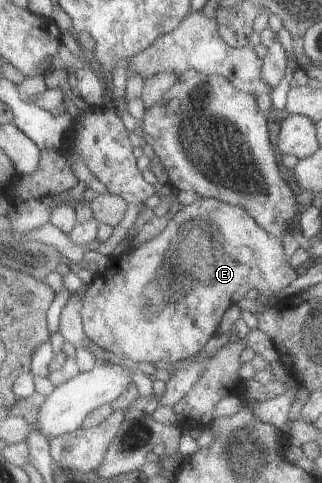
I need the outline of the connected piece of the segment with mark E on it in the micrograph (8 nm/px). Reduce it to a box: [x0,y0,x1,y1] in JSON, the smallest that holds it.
[81,196,299,366]

